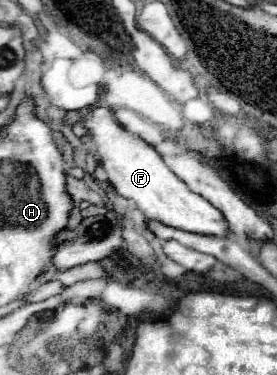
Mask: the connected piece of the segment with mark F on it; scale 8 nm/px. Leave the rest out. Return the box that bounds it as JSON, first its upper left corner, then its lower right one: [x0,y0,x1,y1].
[80,106,228,236]

